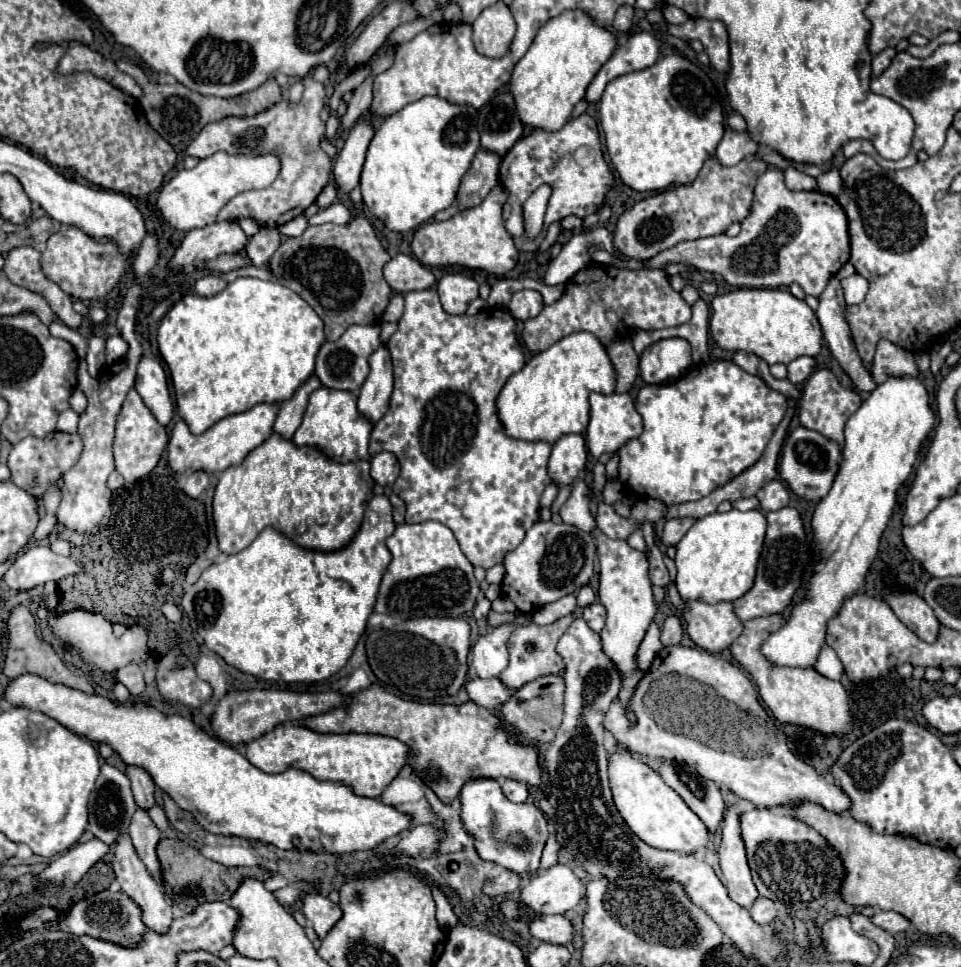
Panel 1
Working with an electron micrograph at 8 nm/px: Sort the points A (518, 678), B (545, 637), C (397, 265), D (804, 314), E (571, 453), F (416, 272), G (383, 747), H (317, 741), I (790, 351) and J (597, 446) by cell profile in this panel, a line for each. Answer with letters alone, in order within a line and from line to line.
A B
C F
D I
E
G H
J

